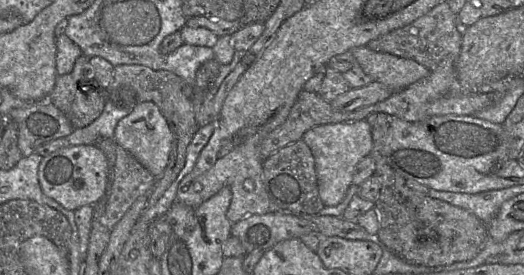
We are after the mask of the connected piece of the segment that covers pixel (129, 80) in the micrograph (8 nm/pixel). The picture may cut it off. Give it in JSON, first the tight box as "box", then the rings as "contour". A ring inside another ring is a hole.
{"box":[106,65,199,209],"contour":[[[118,65],[113,69],[113,79],[106,90],[106,101],[111,101],[119,108],[132,110],[142,102],[153,102],[166,118],[171,130],[172,149],[169,162],[163,174],[156,179],[146,209],[156,204],[183,169],[187,148],[199,128],[195,119],[192,100],[183,93],[184,83],[186,82],[182,78],[167,70],[153,70],[143,65]]]}

